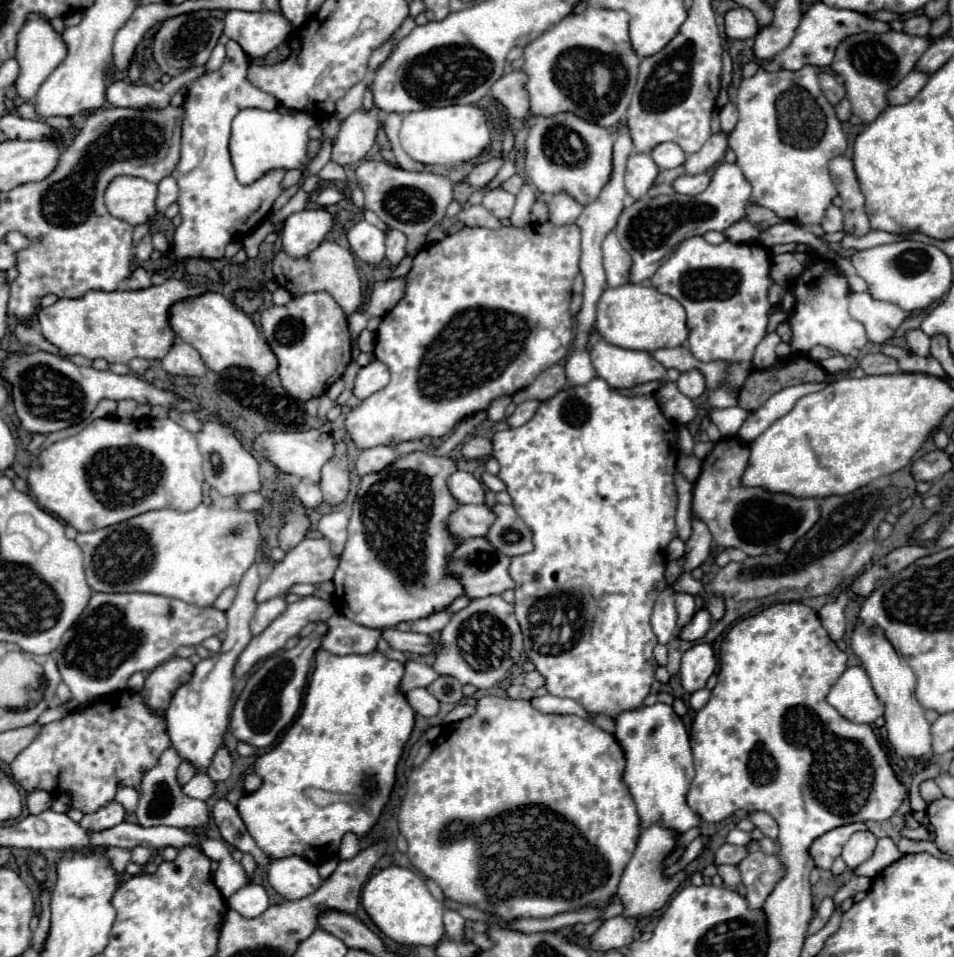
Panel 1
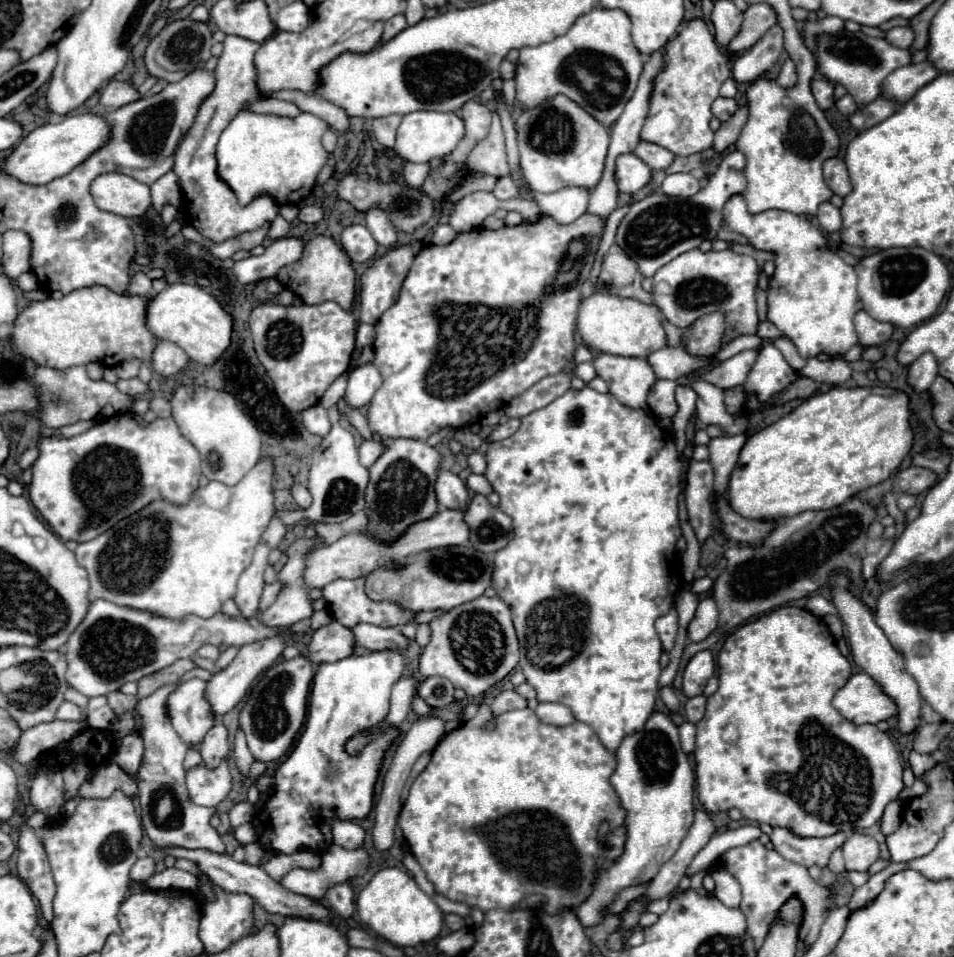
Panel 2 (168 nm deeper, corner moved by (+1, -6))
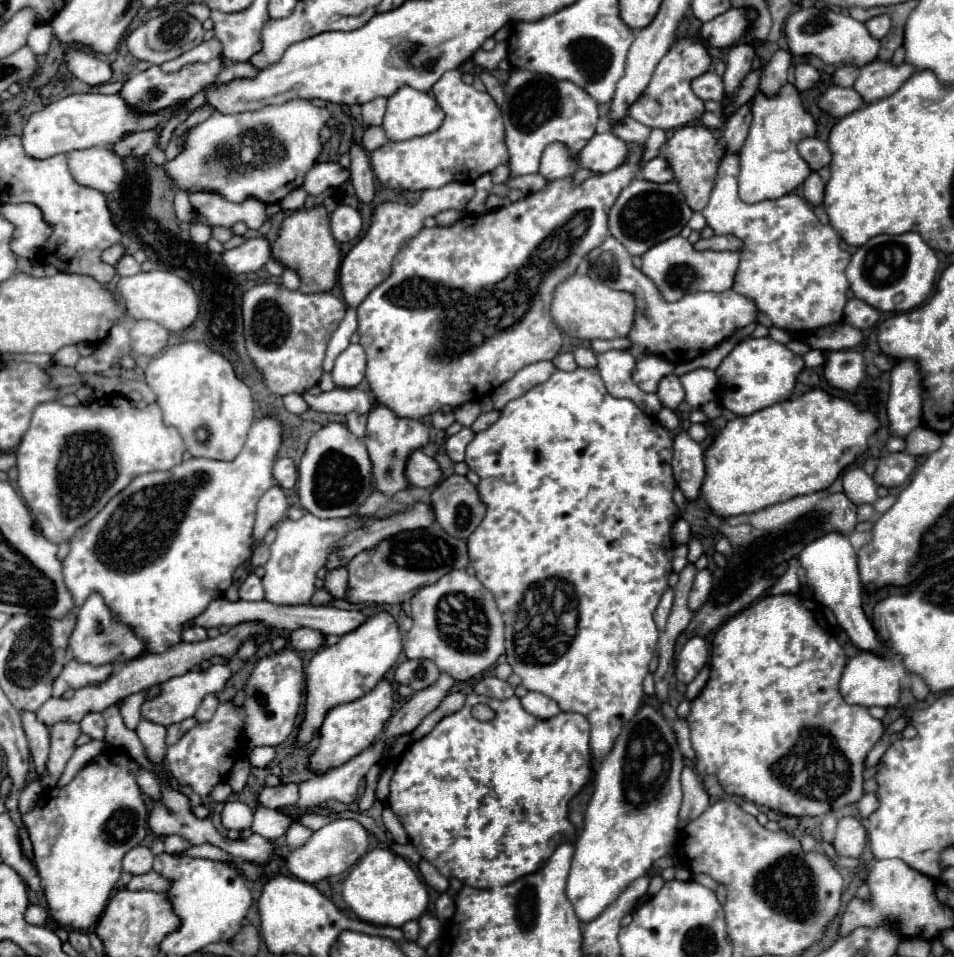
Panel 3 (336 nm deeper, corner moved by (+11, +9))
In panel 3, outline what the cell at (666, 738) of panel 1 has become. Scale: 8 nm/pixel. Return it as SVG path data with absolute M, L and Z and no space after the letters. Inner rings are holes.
M644 705L628 723L624 723L612 751L596 765L594 791L584 811L584 827L574 843L574 859L568 875L566 895L574 905L580 921L596 919L634 879L638 879L650 865L664 857L674 845L676 821L682 803L680 773L684 757L678 749L676 735L668 721L650 705Z

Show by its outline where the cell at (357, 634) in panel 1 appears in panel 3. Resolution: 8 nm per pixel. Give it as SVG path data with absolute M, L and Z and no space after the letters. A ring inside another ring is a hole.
M302 627L292 631L290 635L290 647L296 651L316 651L324 645L324 633L318 629Z

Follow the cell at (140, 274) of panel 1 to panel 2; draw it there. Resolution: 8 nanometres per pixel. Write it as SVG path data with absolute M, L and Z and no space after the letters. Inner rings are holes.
M136 272L128 284L128 294L132 296L148 296L152 292L152 282L144 272Z

